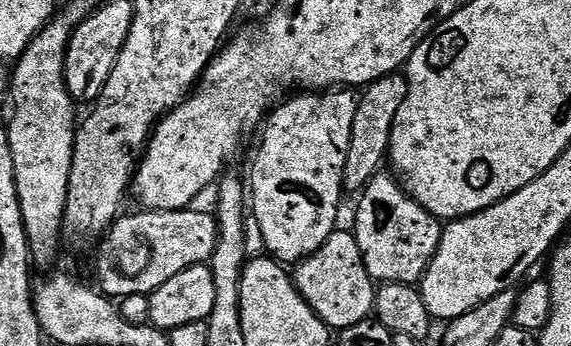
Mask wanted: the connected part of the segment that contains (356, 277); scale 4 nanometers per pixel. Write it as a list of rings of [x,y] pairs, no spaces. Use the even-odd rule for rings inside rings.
[[[337,229],[317,249],[294,268],[295,288],[305,301],[332,329],[357,325],[375,310],[377,284],[369,277],[361,261],[361,251],[350,230]],[[296,270],[296,271],[295,271]]]

